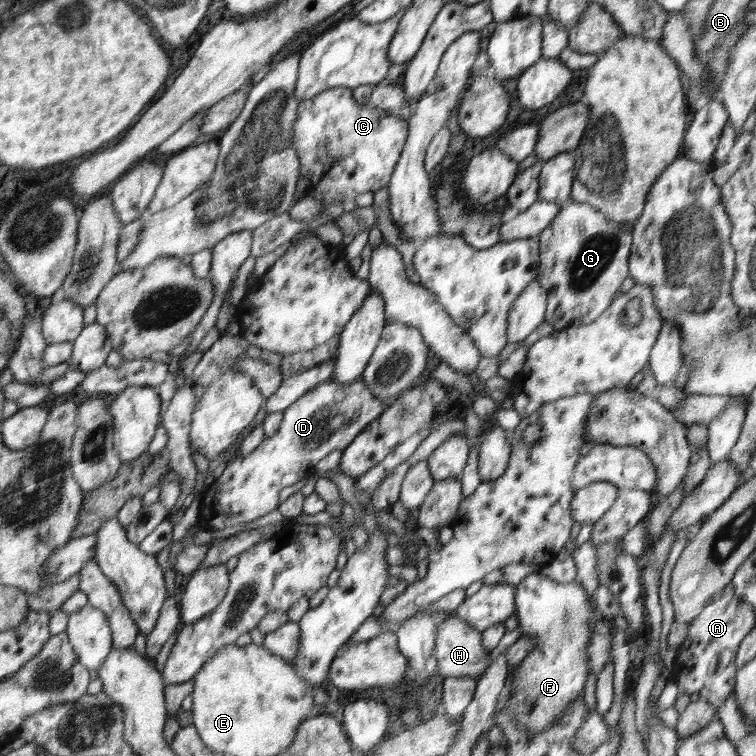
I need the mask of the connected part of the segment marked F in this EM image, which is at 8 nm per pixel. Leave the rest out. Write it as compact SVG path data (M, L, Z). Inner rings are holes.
M541 572L526 576L516 585L515 615L521 636L535 636L538 642L519 663L509 701L518 703L518 721L523 723L523 726L530 727L532 731L544 732L547 728L554 726L563 713L567 712L567 709L578 700L578 696L582 696L591 665L587 655L587 646L595 623L601 619L596 611L595 595L596 593L593 595L586 593L578 581L559 583L555 579L544 576Z

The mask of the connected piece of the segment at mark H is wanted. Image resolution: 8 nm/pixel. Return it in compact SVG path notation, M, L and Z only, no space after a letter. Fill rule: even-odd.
M456 614L449 616L436 633L434 656L438 661L439 673L444 677L472 677L478 680L490 666L491 655L487 654L482 645L482 632L465 623Z

